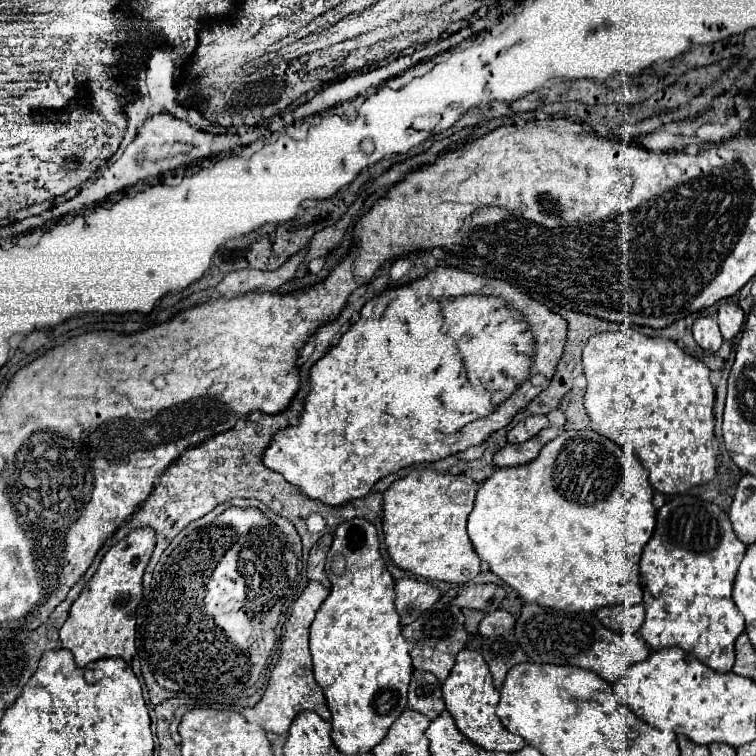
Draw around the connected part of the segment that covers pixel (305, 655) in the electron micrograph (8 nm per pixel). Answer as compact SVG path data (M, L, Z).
M308 582L306 590L294 602L292 612L288 616L286 632L284 632L284 638L282 638L282 644L280 644L280 658L278 658L278 664L274 666L274 670L270 674L270 682L268 682L268 688L266 688L262 700L254 708L234 708L248 722L258 724L268 734L276 734L276 736L288 734L292 720L296 718L298 712L304 712L304 710L312 710L318 716L322 716L324 720L330 720L330 710L326 706L322 688L318 688L314 674L312 674L312 656L310 656L310 650L308 650L308 628L314 620L316 610L326 600L326 596L328 596L328 590L322 584Z

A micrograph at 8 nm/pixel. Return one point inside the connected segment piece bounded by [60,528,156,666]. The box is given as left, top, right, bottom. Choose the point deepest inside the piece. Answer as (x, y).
(101, 624)

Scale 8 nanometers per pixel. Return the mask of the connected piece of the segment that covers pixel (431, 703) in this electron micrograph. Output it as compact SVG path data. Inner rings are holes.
M414 670L408 692L408 704L412 710L418 710L420 714L434 720L444 710L440 682L430 672Z

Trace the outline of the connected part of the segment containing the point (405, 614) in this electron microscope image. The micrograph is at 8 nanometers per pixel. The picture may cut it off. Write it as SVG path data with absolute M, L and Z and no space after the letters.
M402 578L396 582L396 612L400 616L400 624L410 624L420 612L430 608L438 598L440 590L424 580Z

